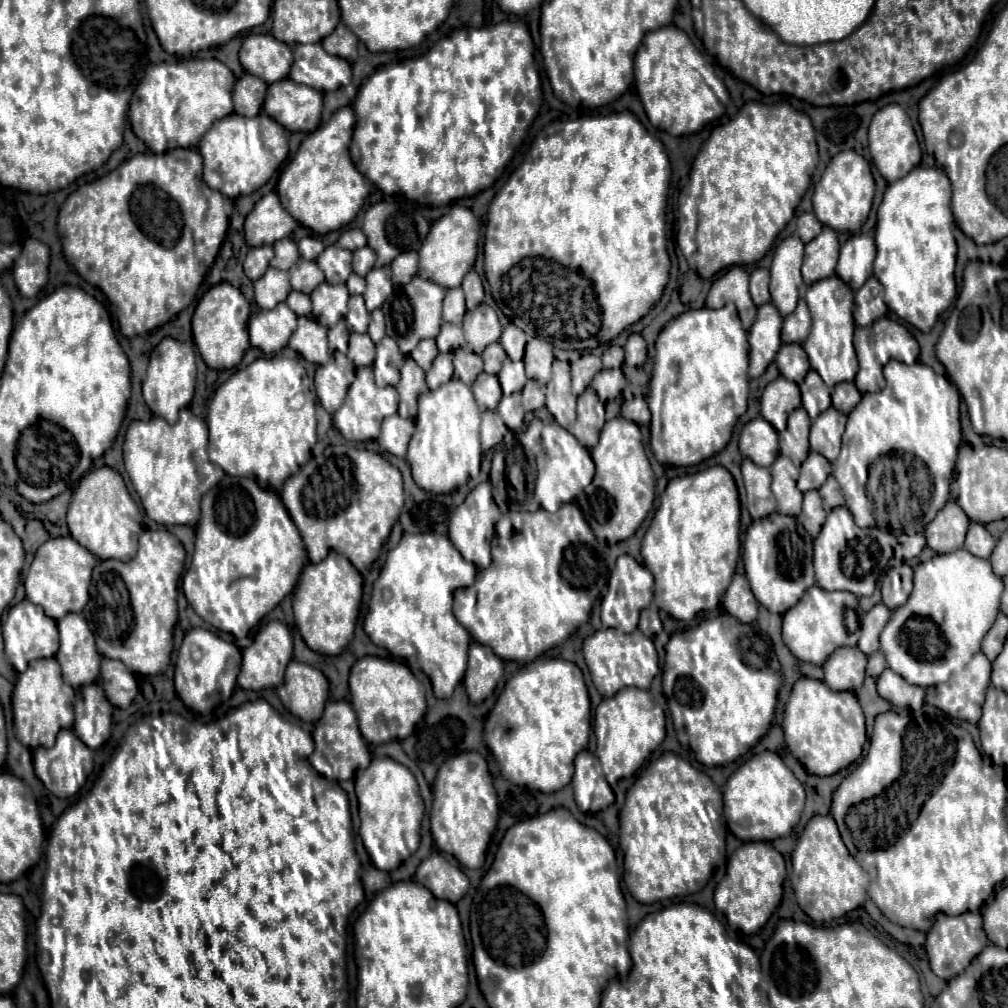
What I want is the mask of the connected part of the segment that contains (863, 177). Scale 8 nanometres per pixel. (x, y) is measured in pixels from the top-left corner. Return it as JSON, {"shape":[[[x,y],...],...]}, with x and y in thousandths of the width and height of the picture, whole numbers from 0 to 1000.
{"shape":[[[837,149],[823,159],[819,171],[808,185],[806,202],[808,212],[815,222],[823,224],[829,230],[849,230],[861,216],[865,196],[867,196],[867,177],[863,163],[847,149]]]}

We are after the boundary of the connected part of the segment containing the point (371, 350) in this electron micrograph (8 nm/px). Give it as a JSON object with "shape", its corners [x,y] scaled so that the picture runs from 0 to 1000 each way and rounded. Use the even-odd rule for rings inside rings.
{"shape":[[[347,331],[347,347],[345,355],[353,363],[369,363],[373,353],[373,345],[365,331]]]}

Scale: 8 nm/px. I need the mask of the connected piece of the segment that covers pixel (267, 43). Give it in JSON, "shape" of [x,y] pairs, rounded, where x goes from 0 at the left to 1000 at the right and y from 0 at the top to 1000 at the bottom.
{"shape":[[[248,34],[238,48],[238,62],[246,73],[258,75],[264,83],[286,77],[290,50],[268,34]]]}

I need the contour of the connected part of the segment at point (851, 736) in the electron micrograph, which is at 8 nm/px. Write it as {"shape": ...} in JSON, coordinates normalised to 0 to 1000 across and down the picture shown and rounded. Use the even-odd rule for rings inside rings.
{"shape":[[[794,673],[778,704],[778,734],[788,752],[808,770],[825,770],[855,750],[859,736],[857,708],[845,687],[825,687],[817,677]]]}

